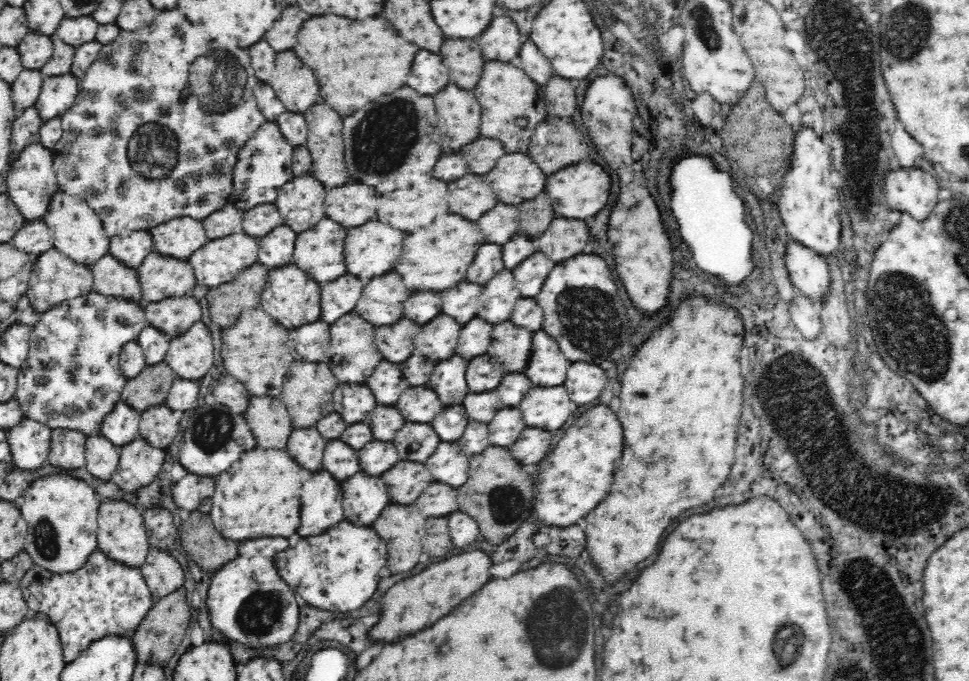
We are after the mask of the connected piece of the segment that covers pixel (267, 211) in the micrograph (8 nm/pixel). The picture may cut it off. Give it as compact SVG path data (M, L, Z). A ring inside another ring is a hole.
M263 204L255 206L243 213L242 228L243 232L260 238L266 236L270 230L282 226L282 215L279 210L276 210L276 205Z

